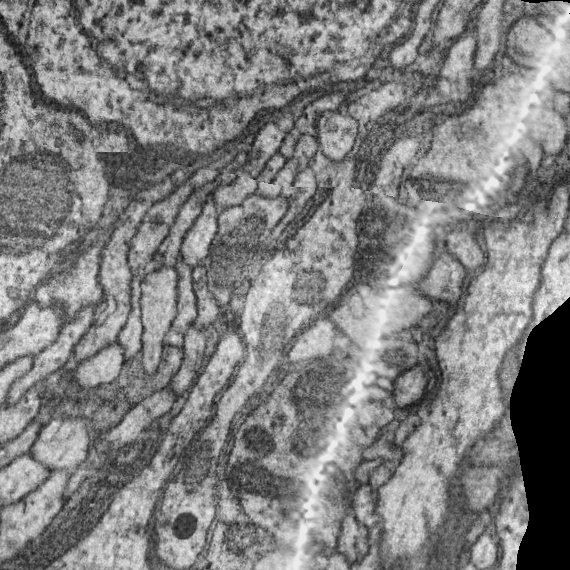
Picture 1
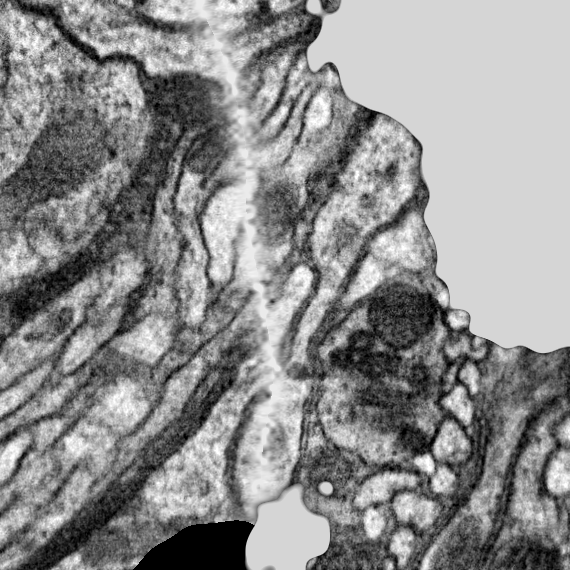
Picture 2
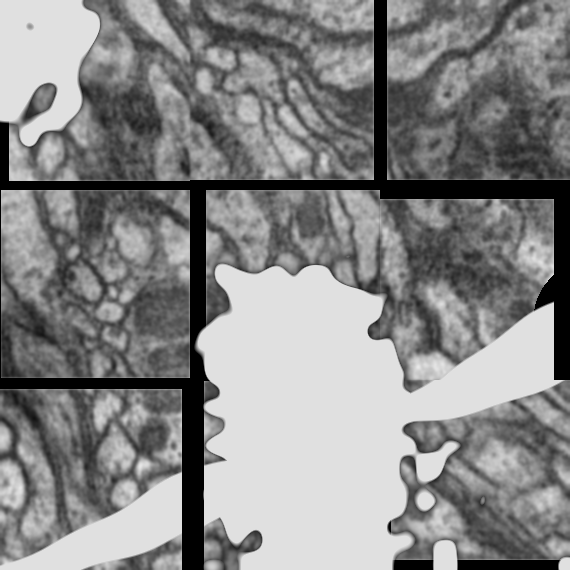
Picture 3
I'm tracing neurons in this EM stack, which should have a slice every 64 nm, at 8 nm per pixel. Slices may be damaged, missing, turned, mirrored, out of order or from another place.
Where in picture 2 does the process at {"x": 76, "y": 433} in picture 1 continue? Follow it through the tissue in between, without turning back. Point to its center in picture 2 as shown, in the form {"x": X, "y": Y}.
{"x": 120, "y": 404}

